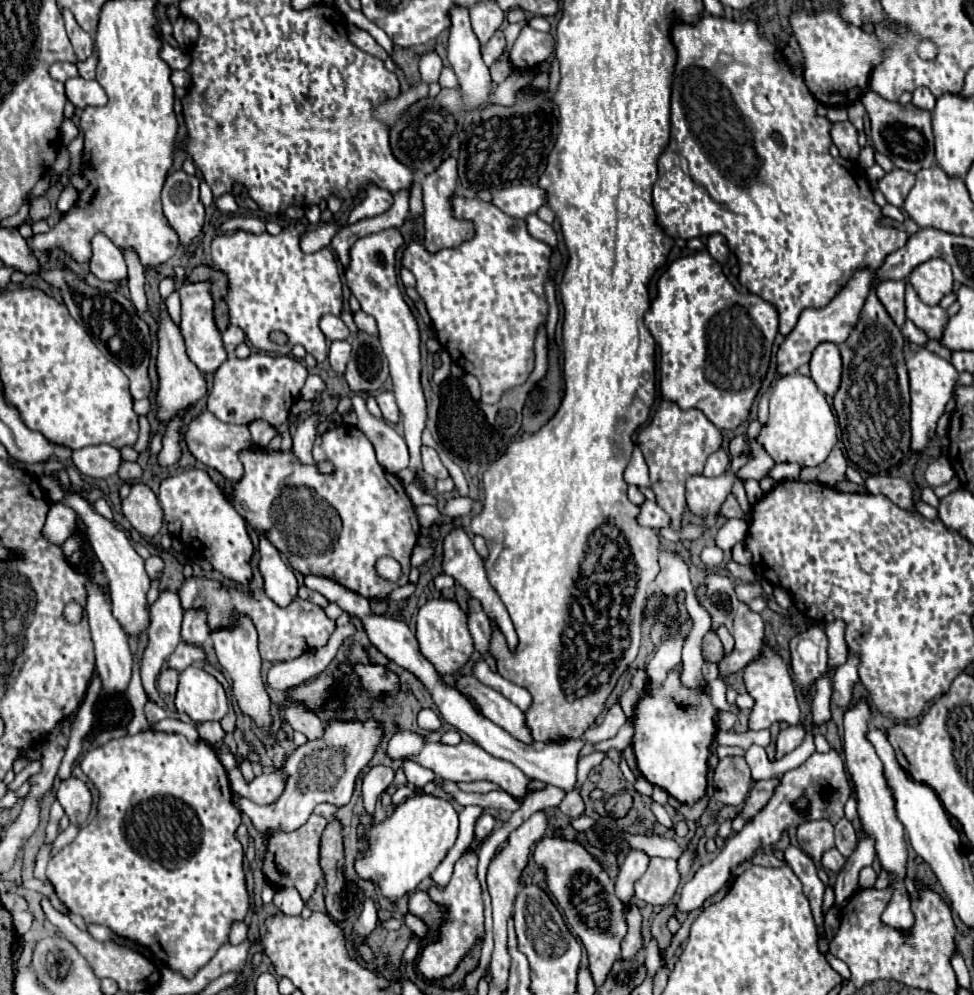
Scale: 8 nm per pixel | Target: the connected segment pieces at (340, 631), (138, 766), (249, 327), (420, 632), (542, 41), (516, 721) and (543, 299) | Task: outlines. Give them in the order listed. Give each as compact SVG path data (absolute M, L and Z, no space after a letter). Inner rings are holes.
M351 624L336 627L328 640L328 644L317 650L309 650L299 658L291 662L277 662L273 668L267 672L267 684L271 688L291 688L297 684L303 684L305 680L317 676L323 672L330 662L335 658L336 652L347 636L351 636L355 628Z
M145 730L135 736L127 734L123 738L107 742L105 746L99 746L97 750L87 752L85 758L81 760L81 770L99 788L99 812L97 812L97 818L93 818L85 828L79 830L77 838L69 846L61 848L61 852L49 860L47 878L51 880L59 900L71 912L83 916L87 924L109 926L115 934L147 946L153 952L153 956L163 964L167 964L171 970L177 970L183 976L191 978L227 942L229 924L233 920L243 920L249 908L249 894L247 894L245 870L243 870L243 848L241 848L241 842L235 838L235 830L241 824L241 814L231 800L231 786L227 780L227 772L223 770L217 754L209 748L207 742L199 740L197 744L191 744L183 734L167 734L157 730Z
M301 224L283 228L281 234L251 234L235 230L213 240L213 266L229 276L229 320L245 330L253 346L273 354L291 354L295 344L301 344L317 362L327 358L327 342L319 328L323 314L339 314L343 306L341 276L337 260L329 248L315 254L305 254L299 248L299 236L305 232ZM271 330L287 334L287 344L279 346L269 340Z
M435 598L435 600L425 602L417 614L415 636L419 642L421 654L435 666L435 670L441 676L451 676L451 674L461 672L469 656L475 652L473 638L469 636L469 630L467 630L467 614L459 608L455 600Z
M523 26L513 48L511 48L511 64L515 70L529 70L539 62L545 62L553 54L555 40L547 32L537 32L531 26Z
M457 676L457 684L463 694L471 696L477 702L485 718L501 726L505 732L509 732L523 744L533 744L525 714L515 704L505 700L505 696L501 696L491 688L485 688L485 684L475 680L473 676Z
M453 196L453 198L451 198L451 212L453 212L453 216L455 216L457 220L469 220L469 222L473 222L473 226L475 226L473 238L465 240L461 246L455 246L455 248L443 248L443 250L439 250L439 252L429 252L429 250L425 248L423 240L421 240L419 236L413 236L413 238L407 242L405 250L403 250L401 264L403 264L405 268L409 268L409 270L413 272L413 276L415 276L415 280L417 280L415 290L419 292L421 300L423 300L425 306L427 306L427 312L429 312L429 316L431 316L431 320L433 320L433 326L435 326L439 344L441 344L445 350L449 350L449 354L451 354L451 358L455 360L455 364L459 364L465 372L473 374L473 376L479 380L479 386L481 386L481 400L483 400L485 404L497 404L497 402L501 400L501 396L503 396L507 390L525 384L525 380L529 378L529 374L531 374L531 370L533 370L533 364L535 364L535 348L533 348L535 336L537 336L539 326L543 326L543 324L547 322L547 310L549 310L547 296L545 296L545 282L551 280L549 270L551 270L553 248L551 248L549 244L545 244L545 242L533 238L533 236L529 234L529 230L527 230L527 222L525 222L525 220L517 220L517 218L505 216L495 204L483 202L481 198L461 198L461 196Z

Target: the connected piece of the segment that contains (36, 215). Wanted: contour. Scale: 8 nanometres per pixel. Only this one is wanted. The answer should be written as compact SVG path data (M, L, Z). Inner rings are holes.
M35 196L31 198L31 204L29 204L29 216L37 222L37 220L43 220L51 214L51 206L49 206L49 200L45 196Z

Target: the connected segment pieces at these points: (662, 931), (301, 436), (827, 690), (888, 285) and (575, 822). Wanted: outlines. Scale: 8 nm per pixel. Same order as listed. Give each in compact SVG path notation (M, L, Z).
M671 904L667 908L657 914L653 920L651 926L651 934L659 942L659 948L661 952L667 948L667 944L670 944L672 934L667 928L667 922L669 918L675 913L676 904Z
M315 416L307 418L307 420L301 420L297 424L297 428L295 428L295 434L293 434L293 454L295 454L295 458L301 464L311 464L313 462L311 448L313 448L315 438L317 438L315 428L317 428Z
M825 676L821 680L815 682L815 688L817 688L817 694L811 702L811 708L813 708L813 724L823 724L825 720L831 718L831 712L829 712L829 700L831 700L831 676Z
M881 280L877 286L877 296L883 302L889 316L897 326L903 326L905 316L905 282L903 280Z
M579 816L579 818L571 818L571 826L577 830L577 832L585 832L585 830L591 830L597 826L597 822L591 818L591 816Z

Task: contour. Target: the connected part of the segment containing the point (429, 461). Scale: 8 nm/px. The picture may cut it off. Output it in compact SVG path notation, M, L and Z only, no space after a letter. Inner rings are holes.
M421 446L421 458L423 458L423 470L427 474L431 474L433 478L449 478L449 472L443 466L443 462L441 462L441 458L439 458L435 448Z

